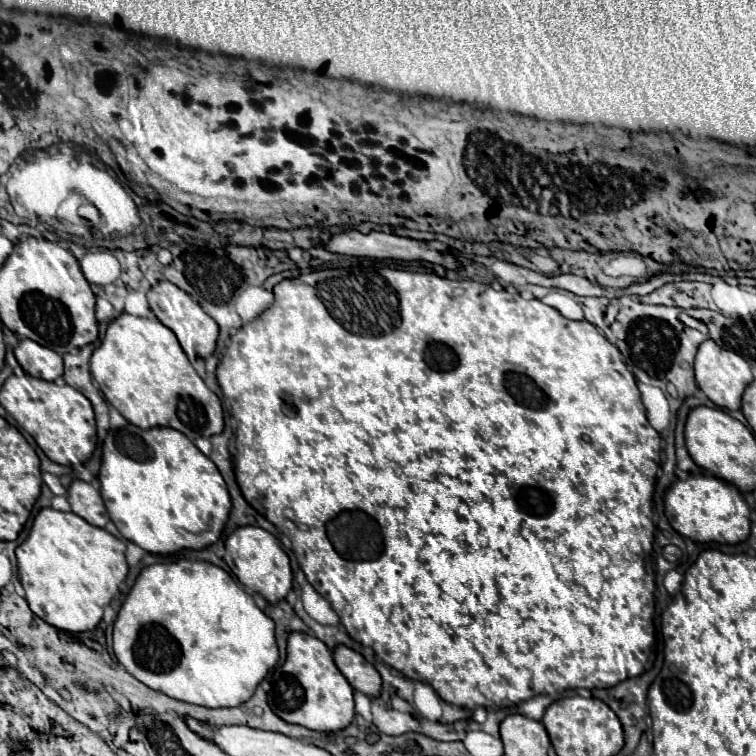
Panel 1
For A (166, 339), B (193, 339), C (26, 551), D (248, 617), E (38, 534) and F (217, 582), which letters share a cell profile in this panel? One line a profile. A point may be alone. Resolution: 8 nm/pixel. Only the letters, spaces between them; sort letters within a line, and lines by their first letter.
A
B
C E
D F

